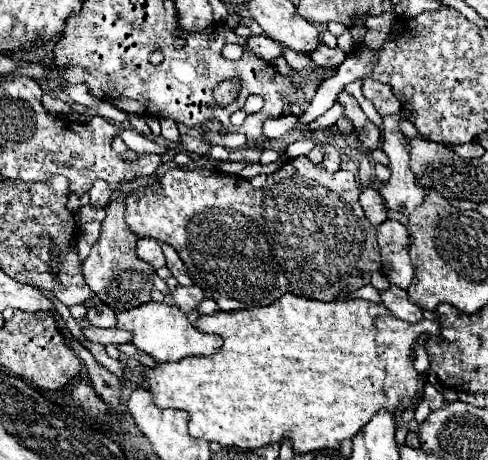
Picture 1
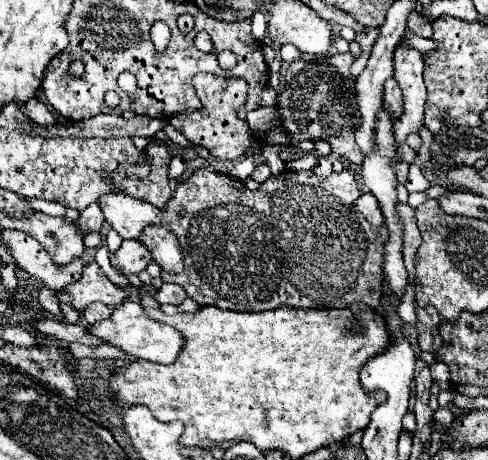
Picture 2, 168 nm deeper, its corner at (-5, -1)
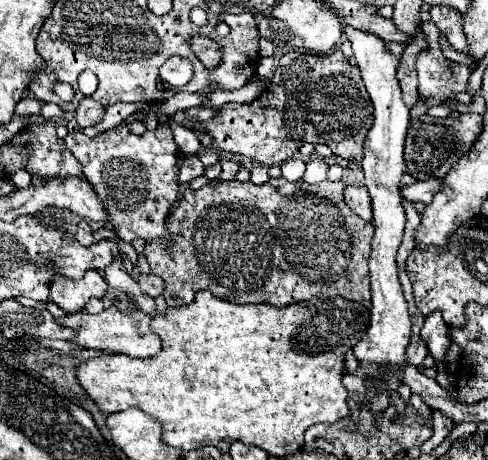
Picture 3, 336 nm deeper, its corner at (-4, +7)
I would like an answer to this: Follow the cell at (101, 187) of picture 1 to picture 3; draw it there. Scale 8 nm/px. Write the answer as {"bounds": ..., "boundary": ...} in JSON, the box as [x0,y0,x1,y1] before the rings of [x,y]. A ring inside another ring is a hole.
{"bounds":[76,220,94,246],"boundary":[[[82,220],[82,222],[78,224],[76,240],[78,240],[82,246],[90,246],[90,244],[94,242],[94,238],[92,238],[92,228],[88,226],[88,222],[86,222],[86,220]]]}

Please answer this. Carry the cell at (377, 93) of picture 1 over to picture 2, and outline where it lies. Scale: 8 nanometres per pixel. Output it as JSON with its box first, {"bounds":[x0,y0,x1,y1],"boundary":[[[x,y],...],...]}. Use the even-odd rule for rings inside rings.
{"bounds":[385,78,403,118],"boundary":[[[389,78],[385,82],[385,108],[389,108],[389,112],[393,114],[393,118],[401,116],[401,108],[403,108],[403,94],[401,94],[401,88],[399,84],[395,82],[395,78]]]}

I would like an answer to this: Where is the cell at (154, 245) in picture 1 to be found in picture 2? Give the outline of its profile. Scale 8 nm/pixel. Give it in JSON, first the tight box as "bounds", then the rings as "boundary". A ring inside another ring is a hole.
{"bounds":[111,240,153,276],"boundary":[[[123,240],[119,250],[111,254],[111,266],[123,276],[139,274],[141,270],[147,268],[147,264],[151,260],[153,258],[151,258],[149,250],[143,244],[139,244],[137,240]]]}

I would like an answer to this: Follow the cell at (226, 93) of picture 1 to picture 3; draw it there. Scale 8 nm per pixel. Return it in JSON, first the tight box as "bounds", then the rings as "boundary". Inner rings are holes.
{"bounds":[174,50,372,164],"boundary":[[[290,50],[280,56],[280,68],[274,72],[272,84],[262,92],[262,96],[250,104],[236,104],[228,102],[224,106],[214,106],[208,98],[202,100],[202,108],[214,110],[214,118],[210,122],[200,122],[196,118],[186,116],[184,110],[174,114],[174,120],[182,124],[188,130],[210,134],[216,148],[242,154],[246,158],[252,158],[258,164],[280,164],[288,158],[292,158],[300,146],[300,142],[322,142],[328,144],[330,150],[350,162],[360,164],[360,144],[364,142],[364,132],[372,126],[372,102],[368,100],[368,92],[362,84],[360,68],[352,66],[348,58],[342,54],[342,50],[334,50],[328,56],[314,56],[304,50]]]}

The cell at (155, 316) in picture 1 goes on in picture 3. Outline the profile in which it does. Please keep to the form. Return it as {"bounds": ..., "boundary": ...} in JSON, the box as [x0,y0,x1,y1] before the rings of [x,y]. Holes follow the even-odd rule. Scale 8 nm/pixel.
{"bounds":[58,306,162,358],"boundary":[[[116,306],[106,308],[102,314],[88,314],[88,312],[74,312],[66,314],[66,318],[58,320],[62,326],[68,326],[76,332],[74,342],[84,346],[84,348],[94,348],[94,350],[108,350],[108,352],[120,352],[136,358],[150,358],[160,352],[162,340],[150,330],[150,318],[138,310],[130,308],[128,312],[118,310]]]}

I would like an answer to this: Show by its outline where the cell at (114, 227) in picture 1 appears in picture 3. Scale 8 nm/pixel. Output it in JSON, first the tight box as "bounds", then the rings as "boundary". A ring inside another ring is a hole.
{"bounds":[50,270,108,312],"boundary":[[[88,270],[84,278],[70,280],[66,276],[56,276],[50,284],[50,300],[58,304],[64,312],[78,312],[86,306],[86,300],[96,296],[104,298],[108,292],[106,280],[98,270]]]}

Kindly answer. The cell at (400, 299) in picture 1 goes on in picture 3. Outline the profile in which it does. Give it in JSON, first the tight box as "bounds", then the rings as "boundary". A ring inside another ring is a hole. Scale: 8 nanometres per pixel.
{"bounds":[422,312,450,360],"boundary":[[[432,312],[426,316],[426,322],[422,326],[422,340],[426,342],[432,358],[436,360],[444,360],[446,350],[450,346],[450,338],[448,338],[448,326],[442,320],[440,312]]]}

